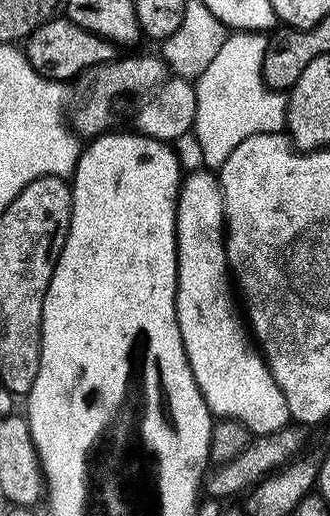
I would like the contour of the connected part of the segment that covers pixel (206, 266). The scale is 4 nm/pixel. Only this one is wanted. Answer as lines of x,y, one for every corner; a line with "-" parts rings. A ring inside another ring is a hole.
216,259
179,260
176,268
176,320
178,329
182,333
188,364
194,373
194,381
204,395
208,410
213,416
237,419
239,423
245,423
253,436
272,434
289,426
290,416
286,397
282,389
278,389
278,381
274,381
267,363
264,362
264,356
254,346
246,330
245,320
241,316
240,319
236,316
232,295
234,299
230,275
221,260
220,263

